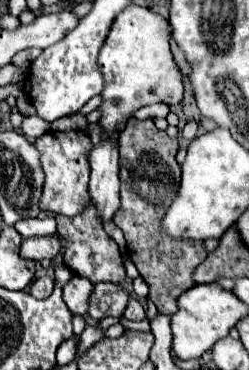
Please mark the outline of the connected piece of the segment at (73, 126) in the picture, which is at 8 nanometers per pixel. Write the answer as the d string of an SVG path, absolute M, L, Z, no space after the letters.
M76 113L76 115L68 115L68 117L62 117L62 119L56 119L50 123L50 129L52 131L82 131L86 127L86 117Z

